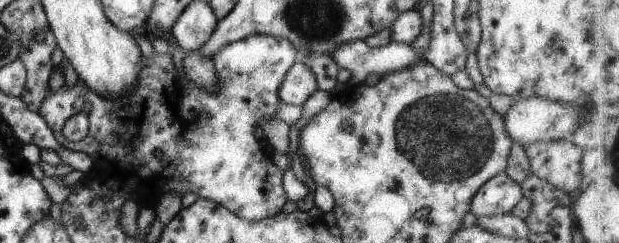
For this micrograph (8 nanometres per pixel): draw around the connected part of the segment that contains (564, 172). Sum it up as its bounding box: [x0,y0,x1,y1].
[522,138,582,196]

